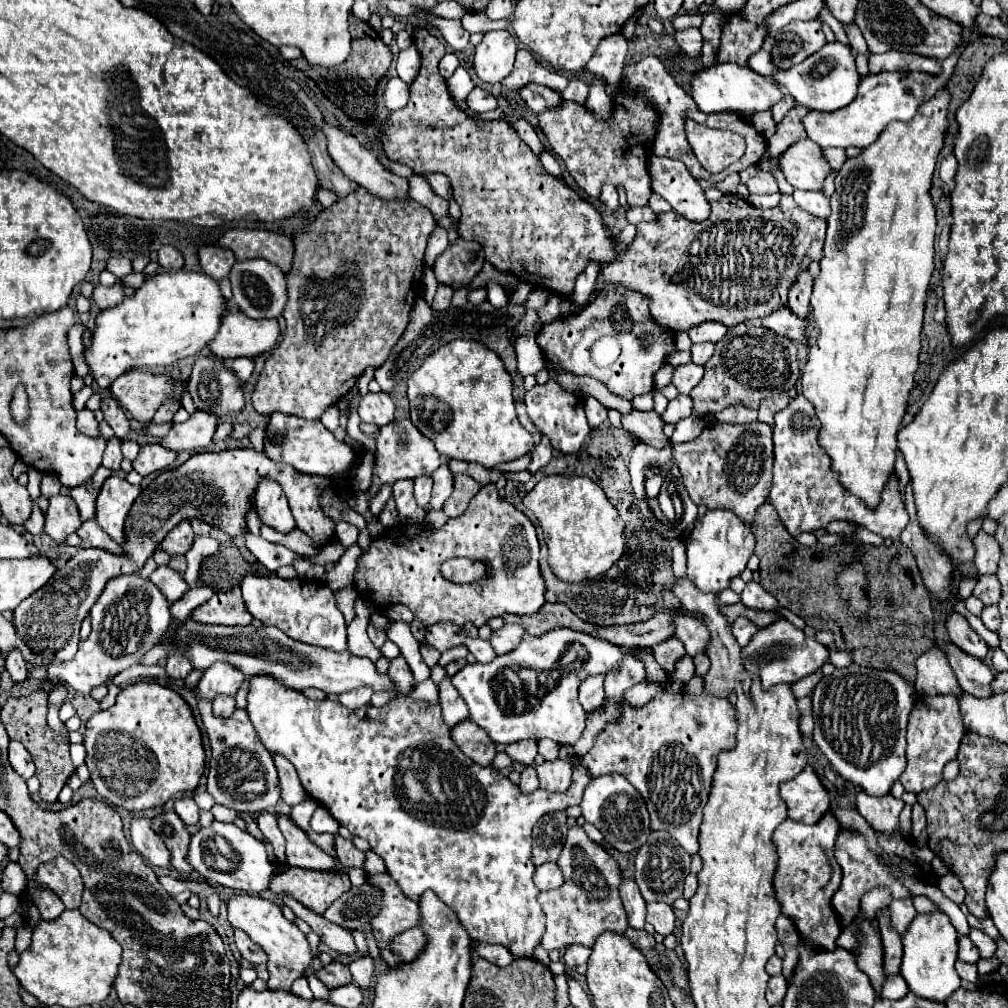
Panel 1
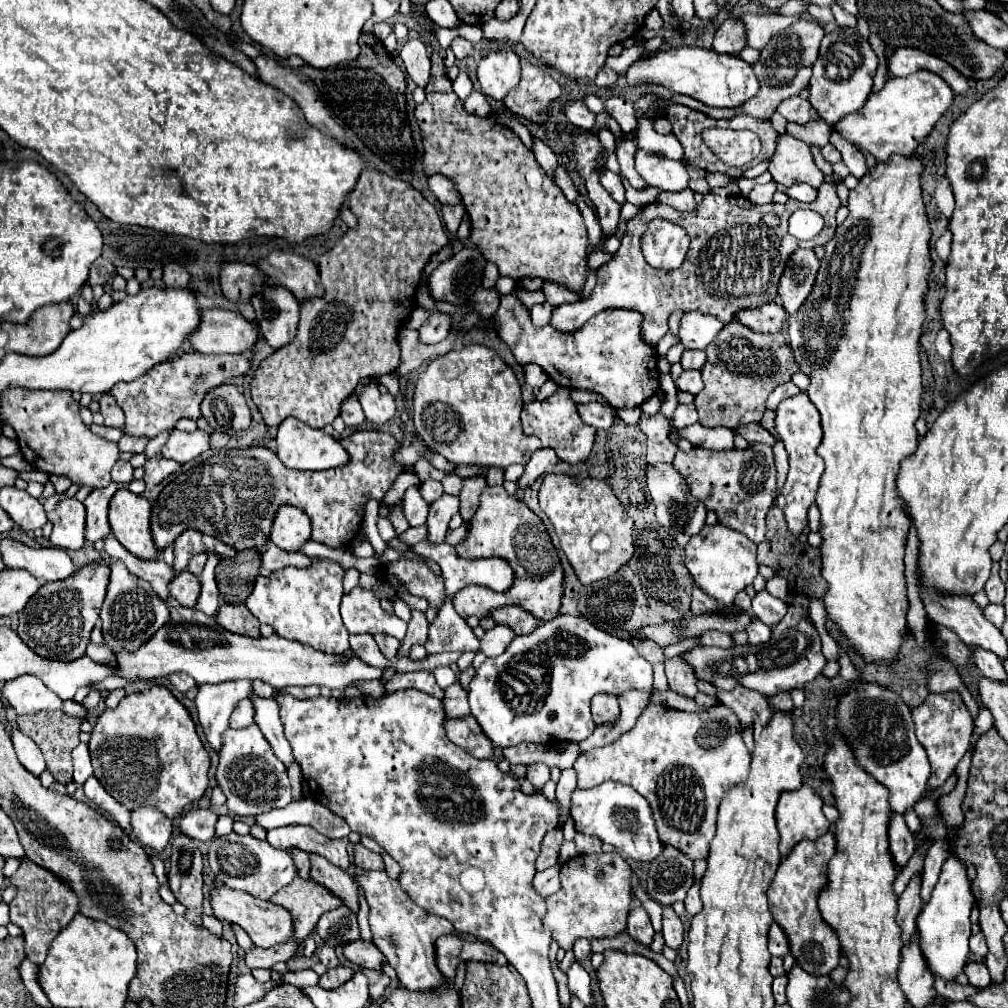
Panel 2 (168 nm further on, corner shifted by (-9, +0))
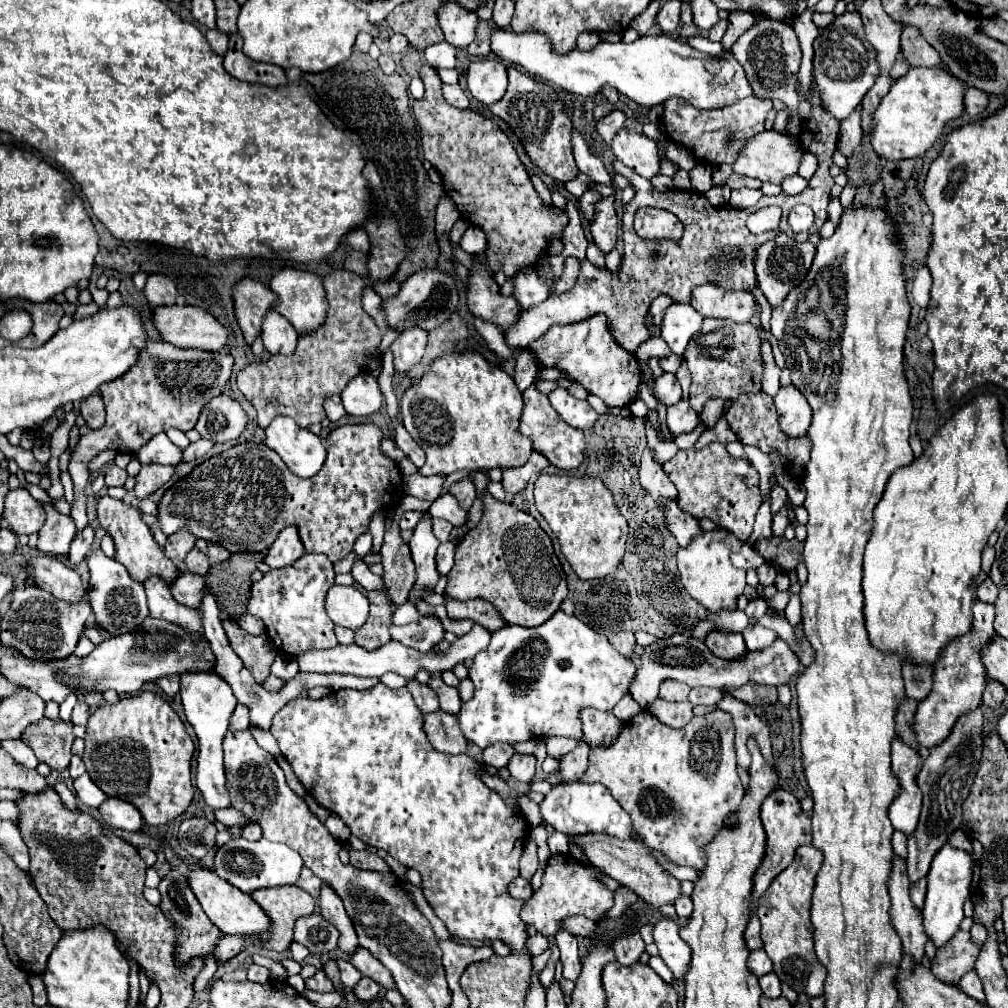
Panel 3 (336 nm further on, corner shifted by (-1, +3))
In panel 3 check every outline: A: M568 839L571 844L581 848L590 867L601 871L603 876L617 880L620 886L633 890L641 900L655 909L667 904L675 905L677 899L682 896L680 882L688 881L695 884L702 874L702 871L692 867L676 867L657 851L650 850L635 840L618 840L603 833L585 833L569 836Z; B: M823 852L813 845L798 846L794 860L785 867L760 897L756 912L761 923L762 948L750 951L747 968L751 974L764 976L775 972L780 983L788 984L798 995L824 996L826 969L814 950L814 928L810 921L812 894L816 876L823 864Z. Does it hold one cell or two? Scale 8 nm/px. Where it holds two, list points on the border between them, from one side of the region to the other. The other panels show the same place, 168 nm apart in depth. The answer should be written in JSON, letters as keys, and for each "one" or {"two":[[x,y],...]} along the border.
{"A":{"two":[[650,850],[657,860],[680,881]]},"B":{"two":[[762,948],[770,959],[772,971]]}}

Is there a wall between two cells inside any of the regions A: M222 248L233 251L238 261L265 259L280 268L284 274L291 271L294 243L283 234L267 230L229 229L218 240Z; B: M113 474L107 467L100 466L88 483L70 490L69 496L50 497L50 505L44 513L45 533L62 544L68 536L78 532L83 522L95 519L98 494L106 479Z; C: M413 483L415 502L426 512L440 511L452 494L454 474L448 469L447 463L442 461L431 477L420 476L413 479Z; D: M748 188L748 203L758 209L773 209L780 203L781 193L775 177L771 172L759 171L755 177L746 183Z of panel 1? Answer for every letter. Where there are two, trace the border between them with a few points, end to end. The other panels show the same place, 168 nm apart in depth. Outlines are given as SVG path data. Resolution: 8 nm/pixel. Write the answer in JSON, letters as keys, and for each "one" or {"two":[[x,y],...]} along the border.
{"A":"one","B":{"two":[[69,495],[75,502],[78,516],[82,522]]},"C":{"two":[[431,477],[431,495],[426,508]]},"D":{"two":[[779,192],[764,194],[750,196]]}}

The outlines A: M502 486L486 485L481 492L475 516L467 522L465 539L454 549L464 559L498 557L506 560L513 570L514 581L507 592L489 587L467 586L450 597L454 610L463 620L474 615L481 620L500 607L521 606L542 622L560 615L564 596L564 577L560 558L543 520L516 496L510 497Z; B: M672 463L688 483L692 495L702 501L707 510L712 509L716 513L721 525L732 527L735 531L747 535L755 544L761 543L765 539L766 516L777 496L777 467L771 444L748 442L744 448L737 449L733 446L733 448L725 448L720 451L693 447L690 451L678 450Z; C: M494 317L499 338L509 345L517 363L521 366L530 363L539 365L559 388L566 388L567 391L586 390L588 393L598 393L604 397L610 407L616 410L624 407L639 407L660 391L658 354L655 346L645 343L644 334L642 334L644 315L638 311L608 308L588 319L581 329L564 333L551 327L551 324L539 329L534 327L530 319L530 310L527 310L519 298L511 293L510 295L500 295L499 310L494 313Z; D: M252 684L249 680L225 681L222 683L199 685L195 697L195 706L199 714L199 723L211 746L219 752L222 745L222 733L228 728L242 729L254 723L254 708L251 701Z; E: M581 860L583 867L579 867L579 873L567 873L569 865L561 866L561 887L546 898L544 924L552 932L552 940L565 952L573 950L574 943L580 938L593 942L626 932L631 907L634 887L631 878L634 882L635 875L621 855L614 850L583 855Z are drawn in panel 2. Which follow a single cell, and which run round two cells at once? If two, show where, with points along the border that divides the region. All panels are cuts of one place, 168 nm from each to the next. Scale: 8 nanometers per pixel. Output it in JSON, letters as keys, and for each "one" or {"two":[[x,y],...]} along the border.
{"A":"one","B":"one","C":"one","D":{"two":[[249,698],[242,698],[234,706],[228,719],[229,727]]},"E":"one"}

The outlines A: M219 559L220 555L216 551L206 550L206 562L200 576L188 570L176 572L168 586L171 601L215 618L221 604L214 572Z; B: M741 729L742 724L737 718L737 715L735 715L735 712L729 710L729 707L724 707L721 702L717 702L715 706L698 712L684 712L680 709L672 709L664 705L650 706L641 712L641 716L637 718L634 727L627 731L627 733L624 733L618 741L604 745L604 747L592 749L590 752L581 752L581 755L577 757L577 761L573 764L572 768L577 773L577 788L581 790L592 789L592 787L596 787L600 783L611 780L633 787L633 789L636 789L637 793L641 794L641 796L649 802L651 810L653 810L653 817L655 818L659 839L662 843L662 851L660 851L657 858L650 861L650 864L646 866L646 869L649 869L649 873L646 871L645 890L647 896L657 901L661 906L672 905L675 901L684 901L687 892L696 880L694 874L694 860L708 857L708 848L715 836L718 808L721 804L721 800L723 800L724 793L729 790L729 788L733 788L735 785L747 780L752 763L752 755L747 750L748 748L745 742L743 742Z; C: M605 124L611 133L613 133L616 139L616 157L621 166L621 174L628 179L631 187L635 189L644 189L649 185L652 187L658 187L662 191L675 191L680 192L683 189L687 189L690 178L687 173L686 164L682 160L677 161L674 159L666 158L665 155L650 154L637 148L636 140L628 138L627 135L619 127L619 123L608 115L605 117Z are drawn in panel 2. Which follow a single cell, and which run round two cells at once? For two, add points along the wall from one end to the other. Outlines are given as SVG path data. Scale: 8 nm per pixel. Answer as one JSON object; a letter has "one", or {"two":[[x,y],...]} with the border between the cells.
{"A":{"two":[[198,576],[200,591],[194,607]]},"B":{"two":[[662,844],[676,846],[693,860]]},"C":{"two":[[637,148],[634,155],[634,168],[646,182],[647,186]]}}

